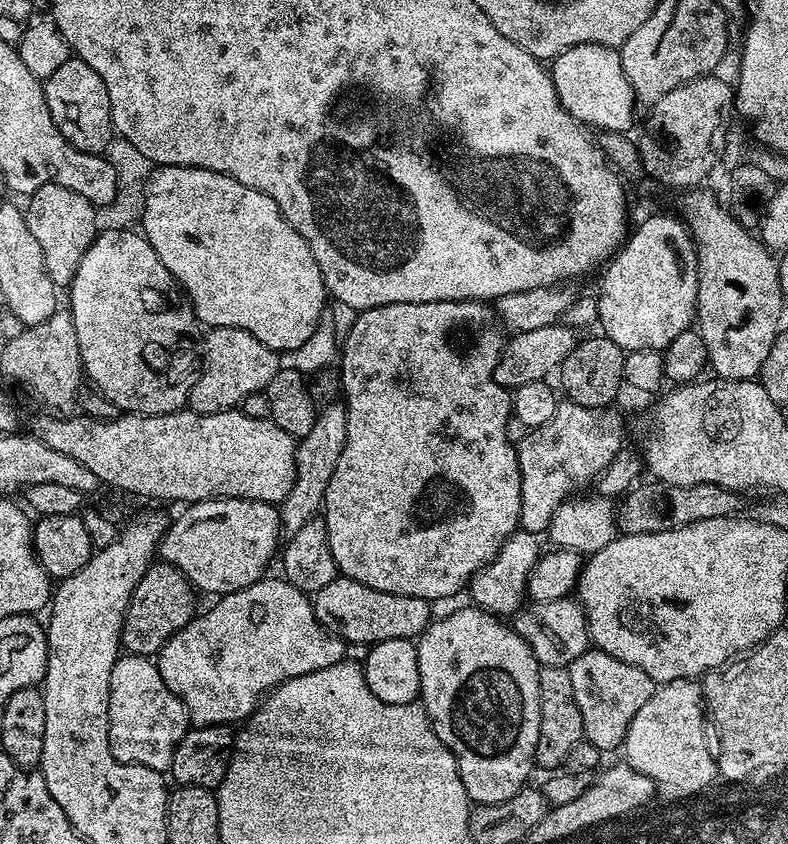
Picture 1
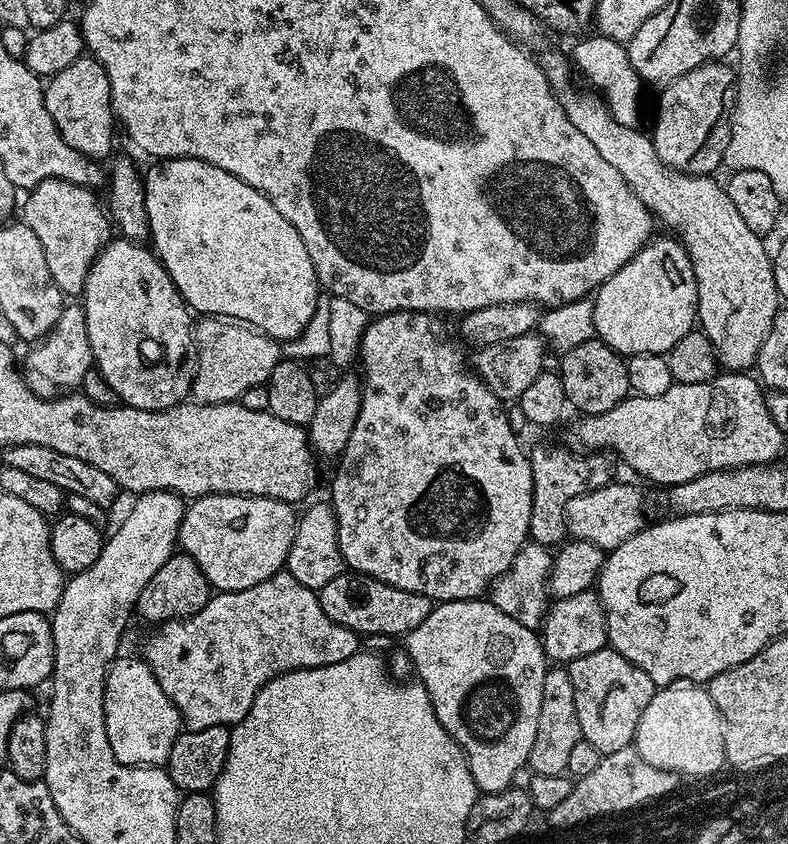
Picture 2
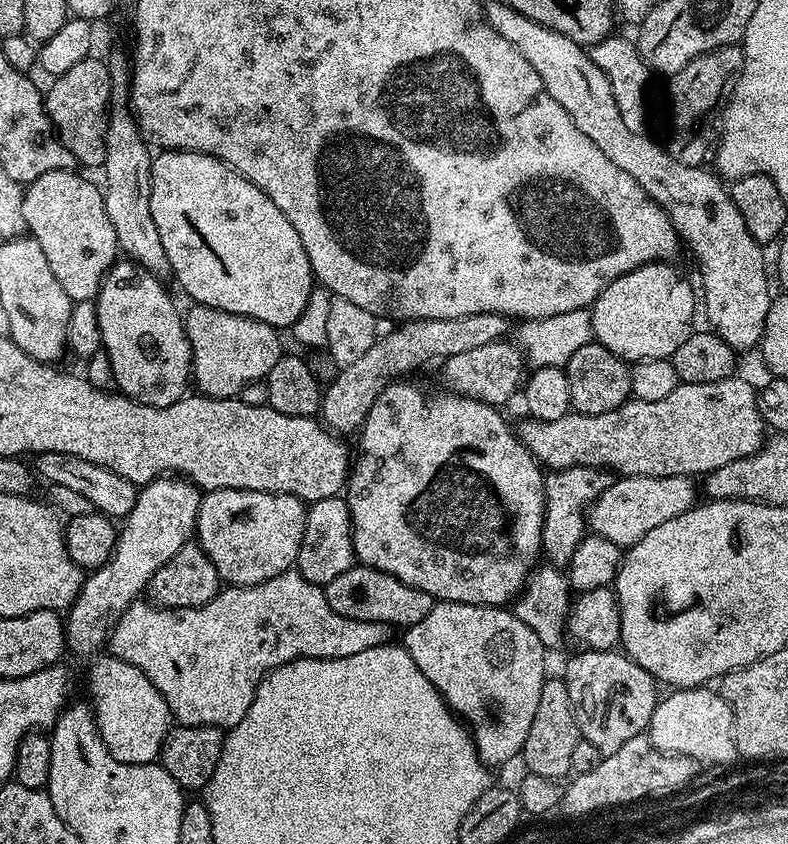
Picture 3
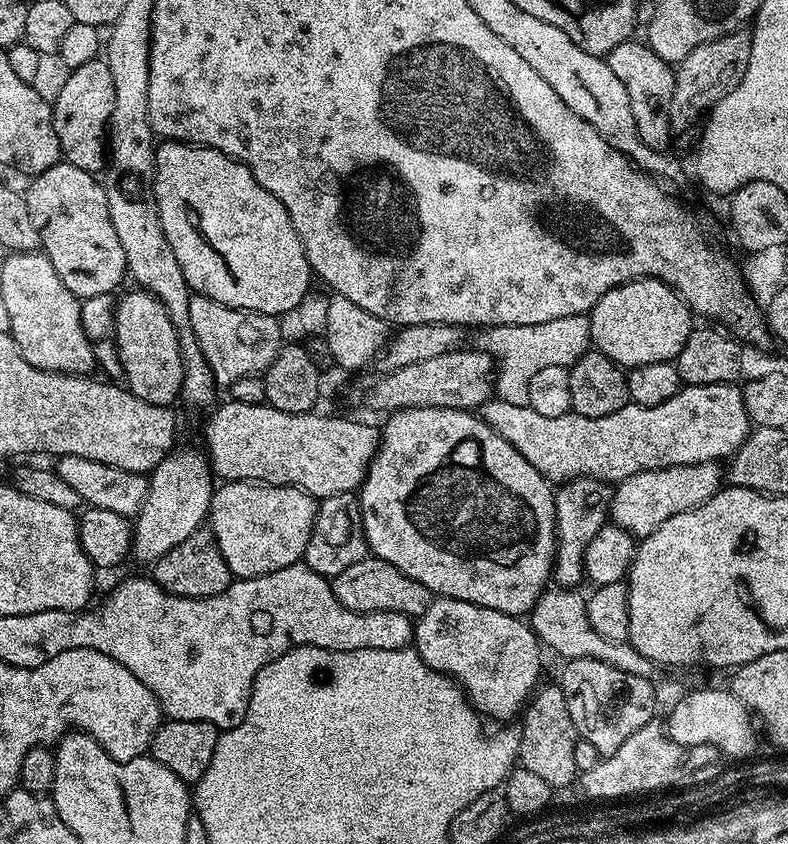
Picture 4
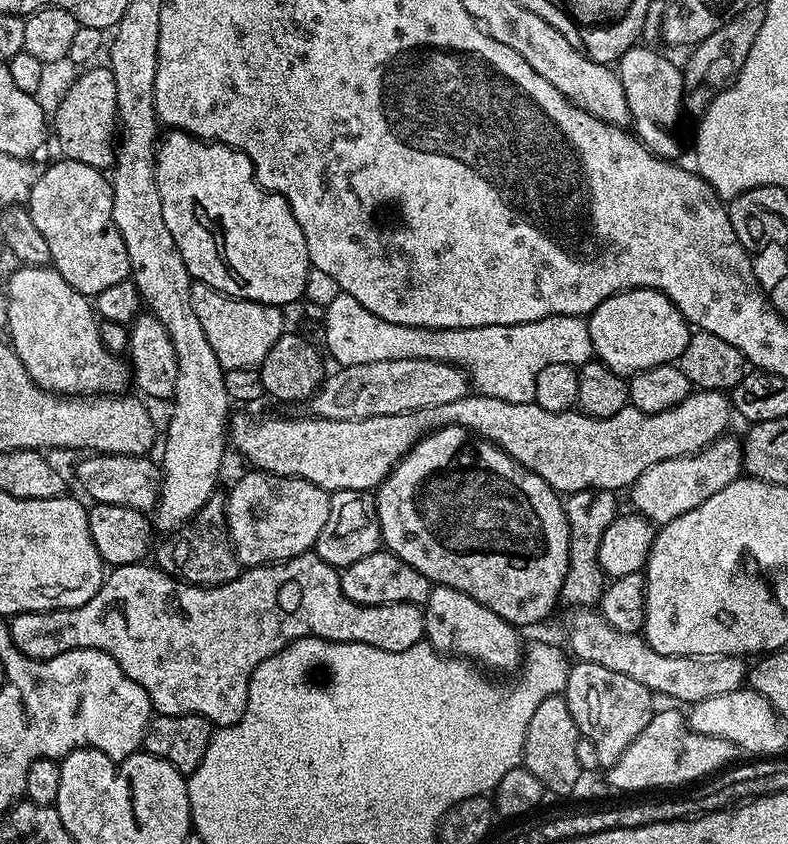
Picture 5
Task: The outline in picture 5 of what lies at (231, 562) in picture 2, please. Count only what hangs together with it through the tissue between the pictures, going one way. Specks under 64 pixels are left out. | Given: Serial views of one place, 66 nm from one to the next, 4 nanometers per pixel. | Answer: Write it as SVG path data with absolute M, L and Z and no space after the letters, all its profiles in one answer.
M248 470L226 492L224 513L236 560L244 568L257 568L263 564L279 564L282 560L313 551L330 514L330 496L309 480Z

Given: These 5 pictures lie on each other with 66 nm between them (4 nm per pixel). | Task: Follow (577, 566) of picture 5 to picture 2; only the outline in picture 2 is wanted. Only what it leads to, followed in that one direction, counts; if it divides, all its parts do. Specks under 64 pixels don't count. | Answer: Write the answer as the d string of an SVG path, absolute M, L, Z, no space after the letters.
M544 444L541 448L531 449L530 459L534 478L530 526L528 527L531 543L545 546L559 545L565 539L568 530L564 521L566 502L578 498L578 494L593 492L613 483L613 457L607 451L592 450L587 454L581 454L571 447L568 448L551 448L550 445Z

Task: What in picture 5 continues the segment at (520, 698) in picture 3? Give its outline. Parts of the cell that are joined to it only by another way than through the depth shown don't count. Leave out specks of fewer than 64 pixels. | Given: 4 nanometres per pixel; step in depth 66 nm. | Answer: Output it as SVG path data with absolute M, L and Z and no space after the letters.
M438 584L422 607L424 634L436 651L473 661L485 669L497 668L500 672L508 672L512 667L513 671L523 661L526 644L520 641L521 629L498 618L494 610L486 610L482 602L474 602L474 598Z

